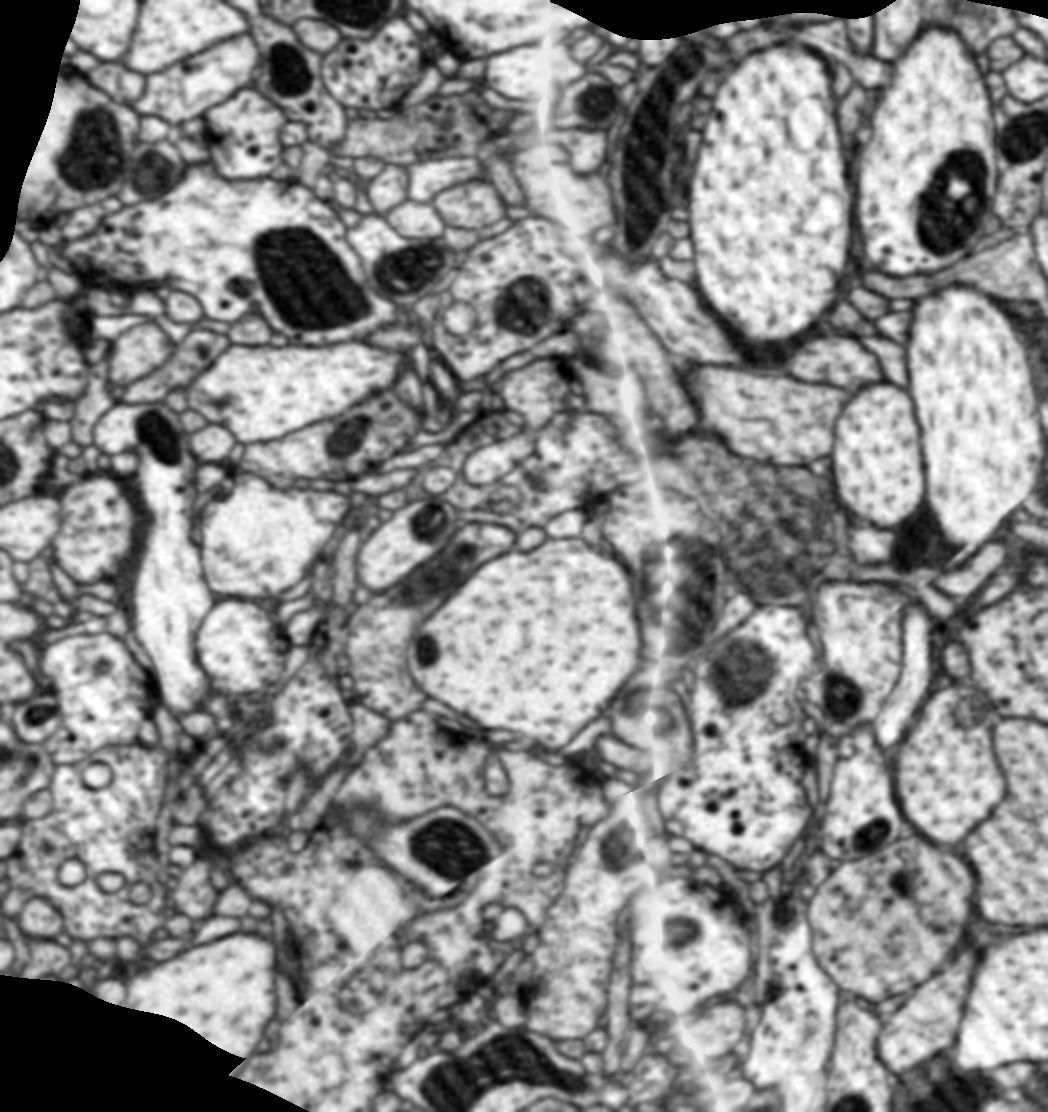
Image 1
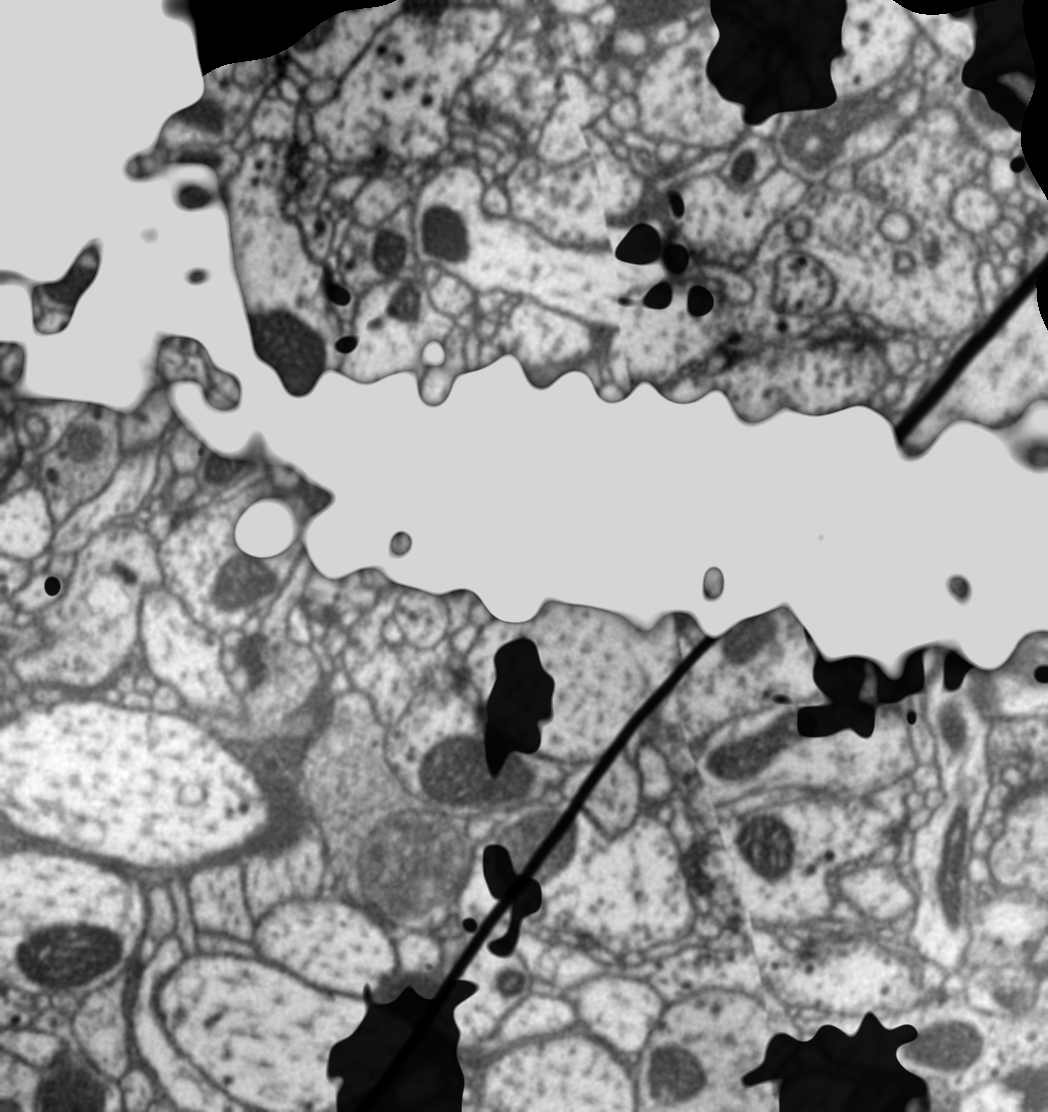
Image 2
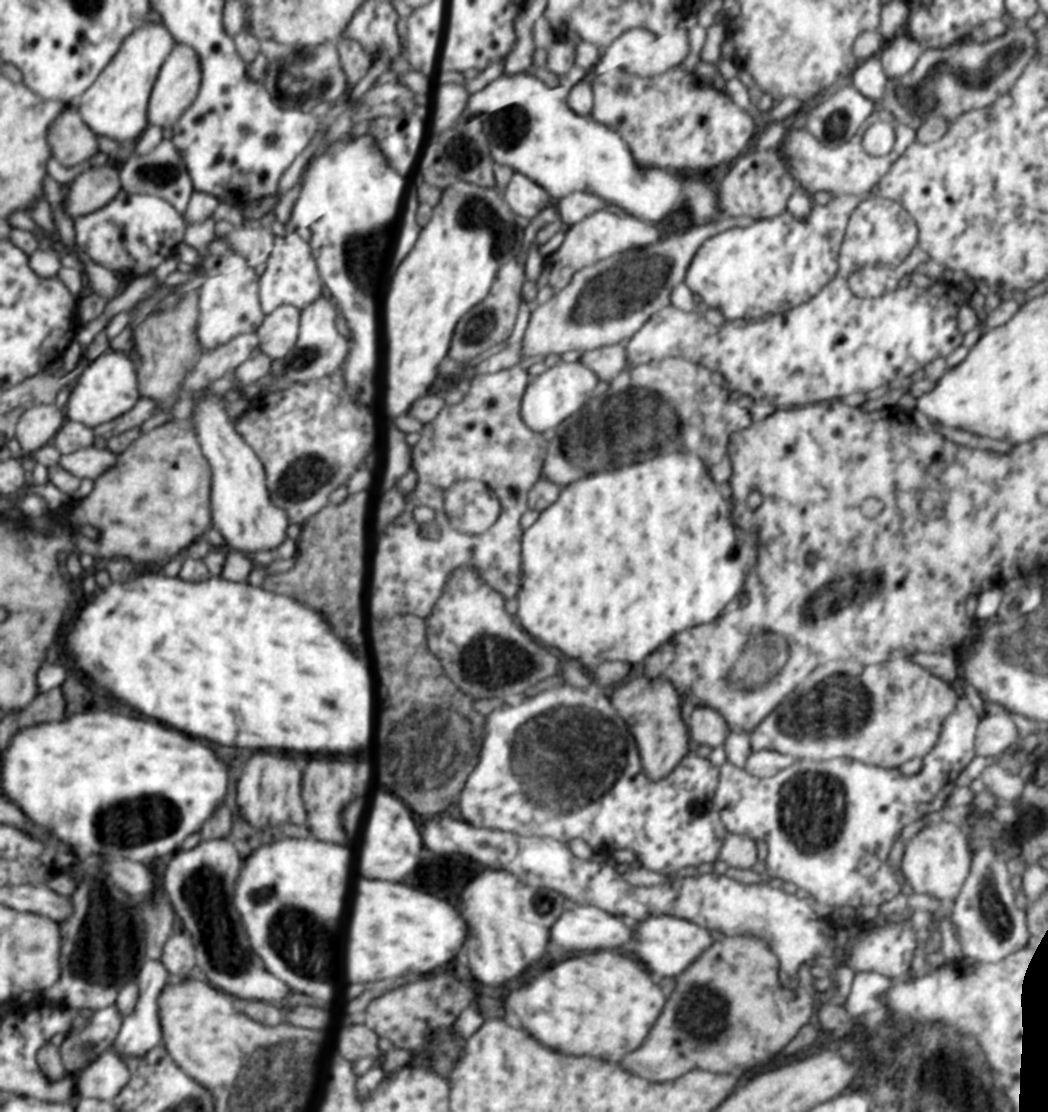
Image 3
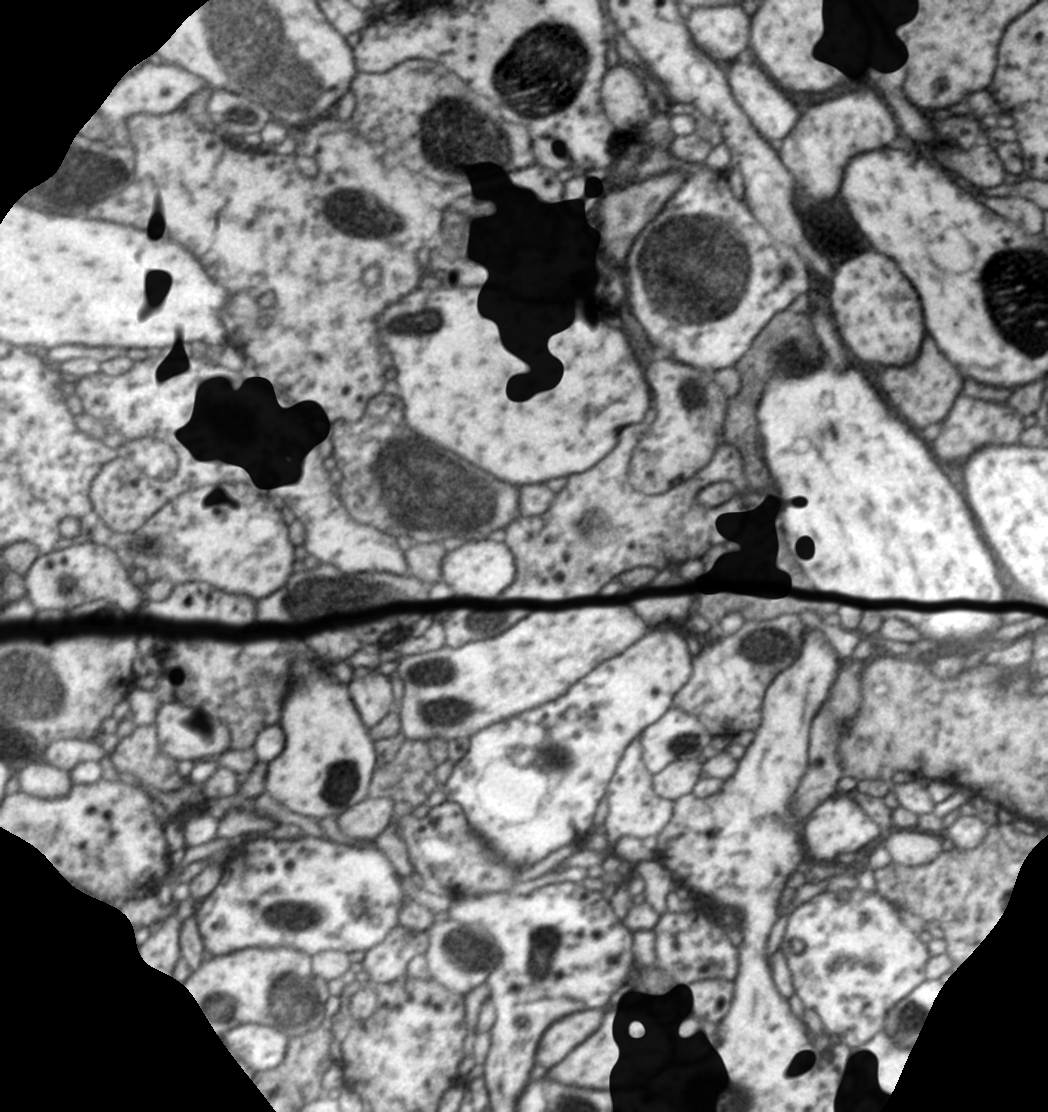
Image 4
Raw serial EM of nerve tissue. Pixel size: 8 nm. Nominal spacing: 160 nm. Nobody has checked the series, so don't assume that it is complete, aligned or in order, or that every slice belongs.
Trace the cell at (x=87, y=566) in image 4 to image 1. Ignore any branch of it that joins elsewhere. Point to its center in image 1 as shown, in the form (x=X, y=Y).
(x=98, y=711)

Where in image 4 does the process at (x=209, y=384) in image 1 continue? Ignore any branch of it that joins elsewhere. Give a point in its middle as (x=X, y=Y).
(x=450, y=692)

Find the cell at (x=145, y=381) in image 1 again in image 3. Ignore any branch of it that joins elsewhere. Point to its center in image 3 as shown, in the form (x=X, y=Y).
(x=447, y=153)

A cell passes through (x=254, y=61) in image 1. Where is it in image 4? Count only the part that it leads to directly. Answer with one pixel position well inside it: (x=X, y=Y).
(x=565, y=1033)

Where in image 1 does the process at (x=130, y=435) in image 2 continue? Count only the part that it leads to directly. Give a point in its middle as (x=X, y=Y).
(x=388, y=190)

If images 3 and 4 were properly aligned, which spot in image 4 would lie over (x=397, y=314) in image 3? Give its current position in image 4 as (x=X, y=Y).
(x=542, y=686)

